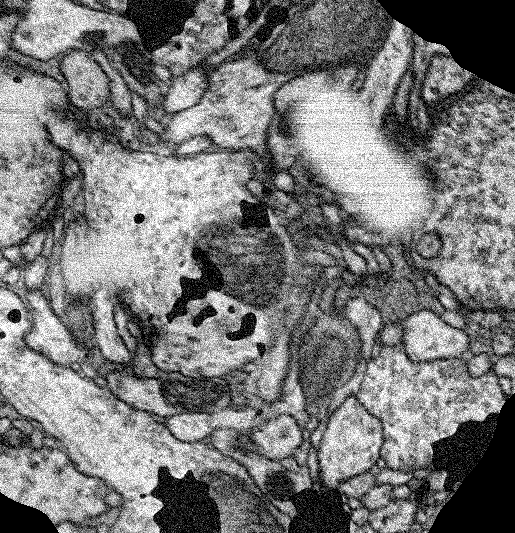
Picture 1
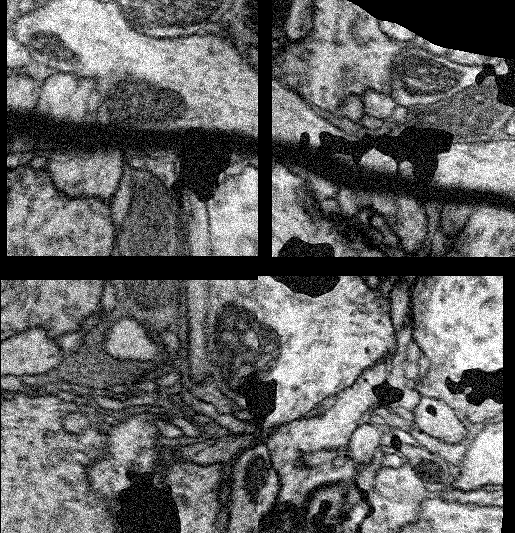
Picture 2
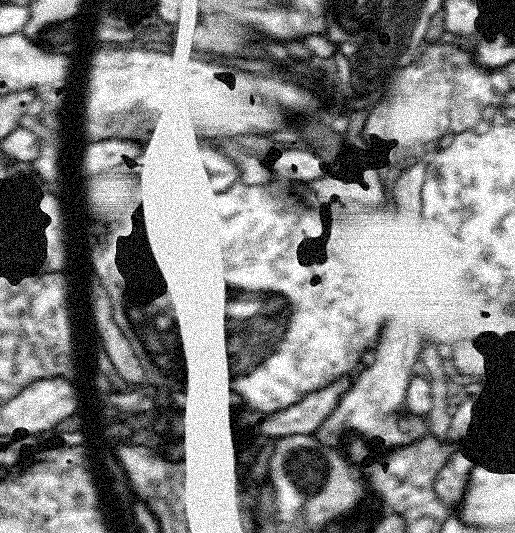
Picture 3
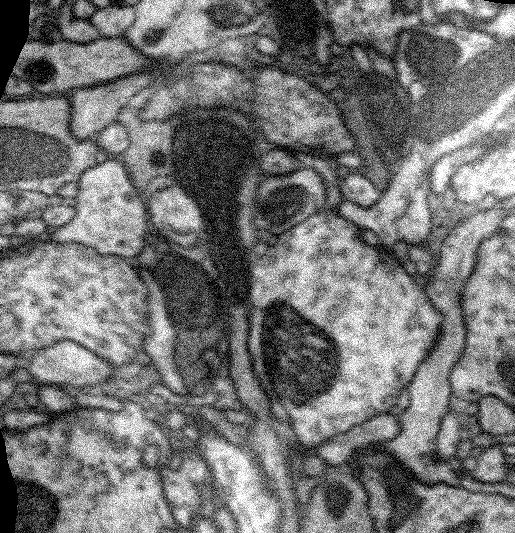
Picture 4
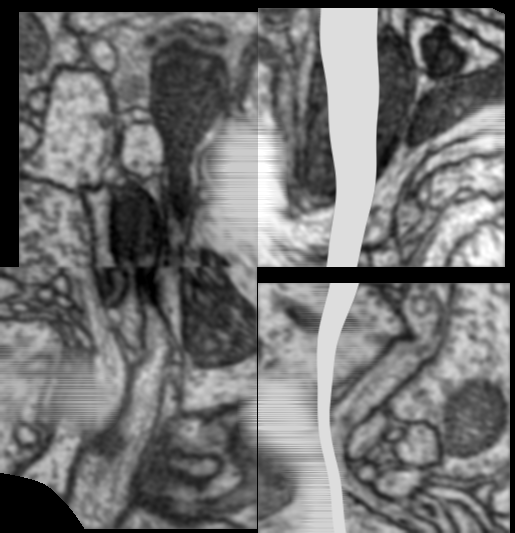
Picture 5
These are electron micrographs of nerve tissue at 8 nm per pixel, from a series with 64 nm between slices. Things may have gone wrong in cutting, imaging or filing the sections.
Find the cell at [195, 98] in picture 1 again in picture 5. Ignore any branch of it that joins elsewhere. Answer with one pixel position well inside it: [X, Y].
[367, 433]

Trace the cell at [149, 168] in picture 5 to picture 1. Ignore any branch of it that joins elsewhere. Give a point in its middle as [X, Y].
[277, 438]

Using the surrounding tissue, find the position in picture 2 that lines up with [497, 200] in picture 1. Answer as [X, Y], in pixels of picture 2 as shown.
[25, 475]

